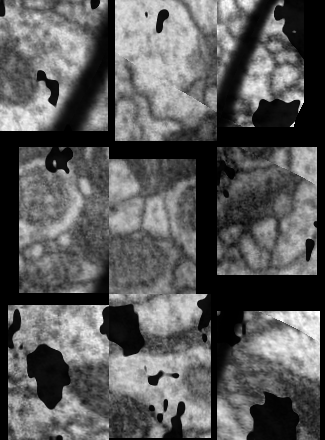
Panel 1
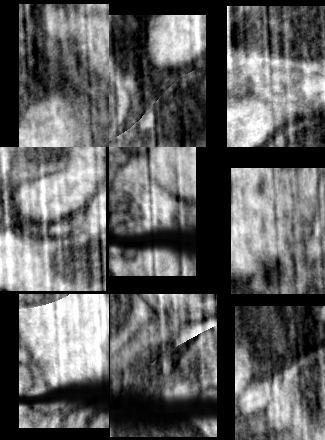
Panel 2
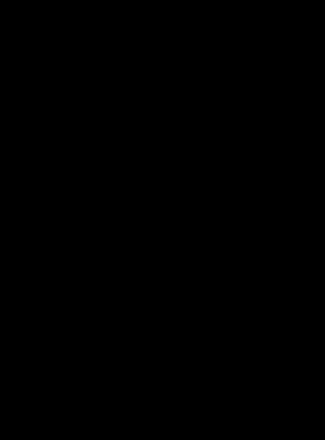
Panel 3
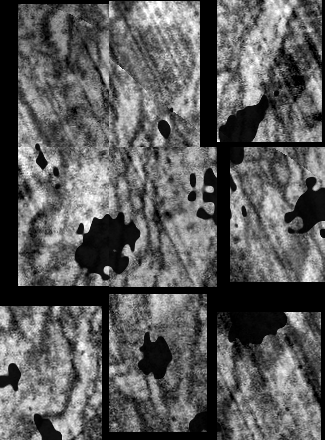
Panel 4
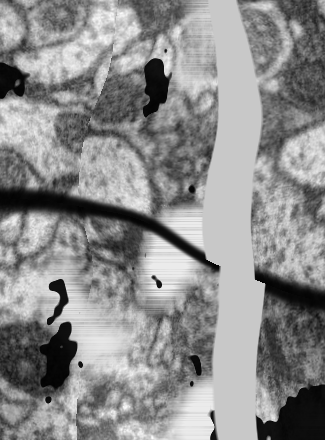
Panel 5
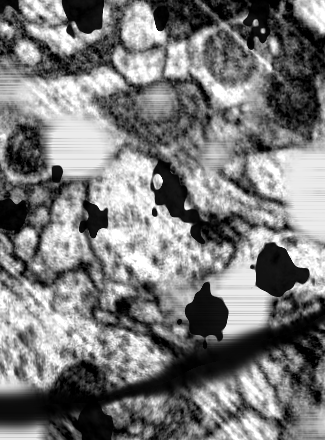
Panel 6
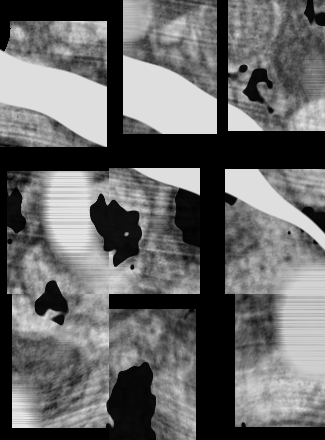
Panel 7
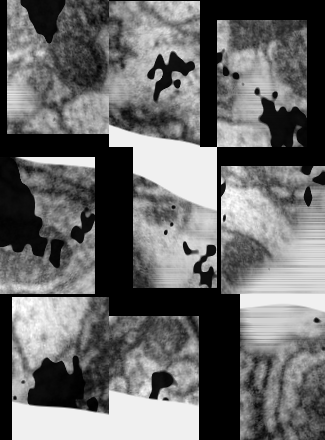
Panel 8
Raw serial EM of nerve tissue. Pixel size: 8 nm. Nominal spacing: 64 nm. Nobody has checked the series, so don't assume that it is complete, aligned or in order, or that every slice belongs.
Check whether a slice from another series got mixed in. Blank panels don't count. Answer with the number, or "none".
4

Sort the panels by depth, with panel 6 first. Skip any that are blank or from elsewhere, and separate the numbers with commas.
6, 1, 5, 2, 8, 7

